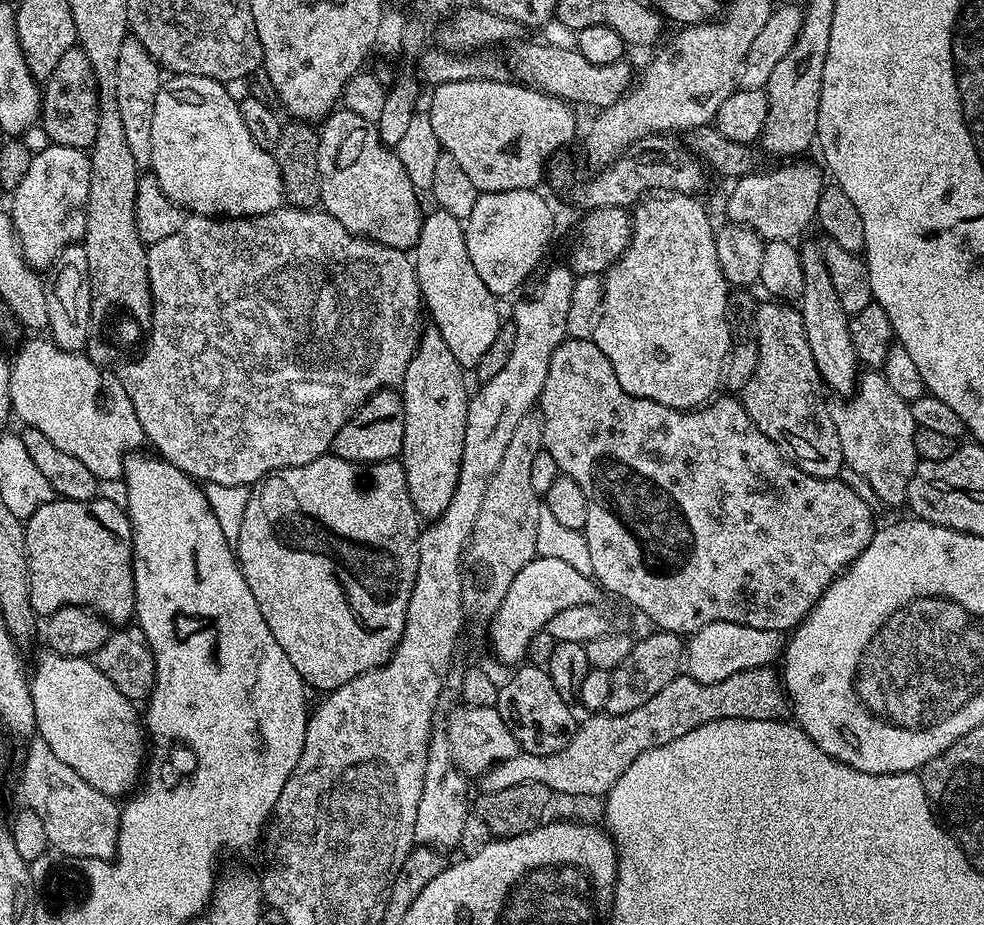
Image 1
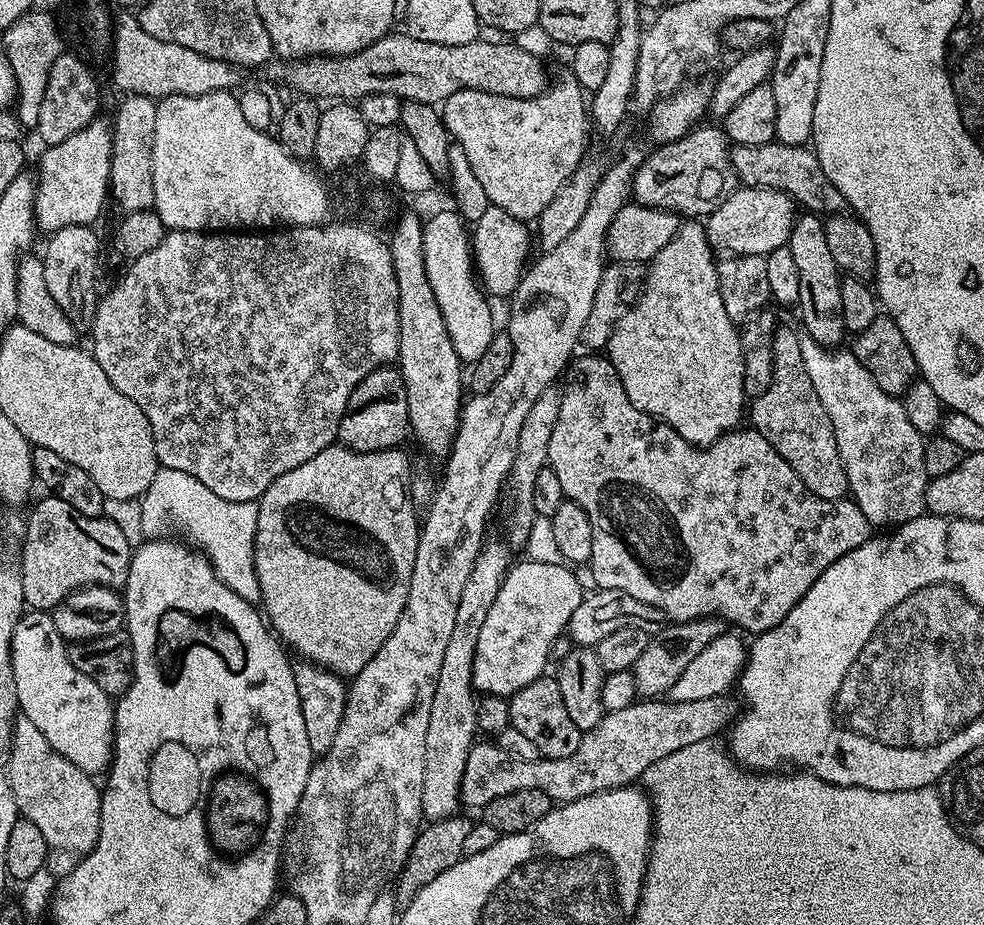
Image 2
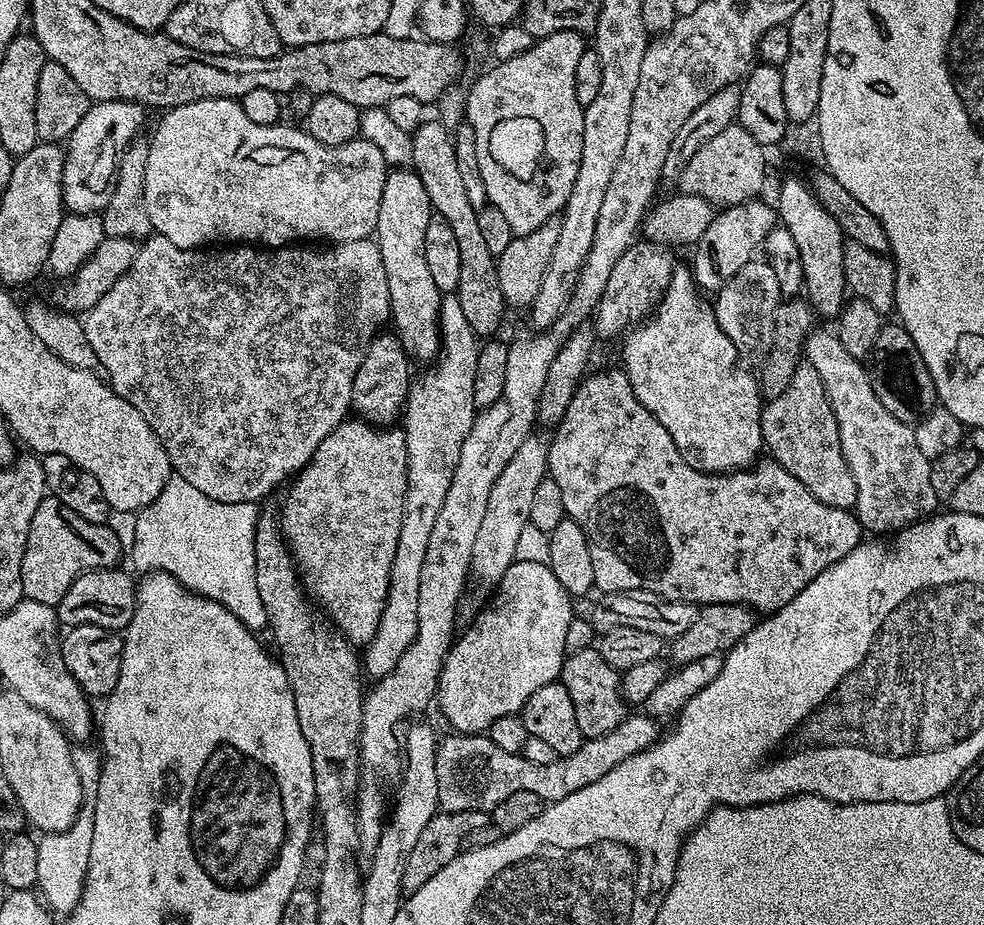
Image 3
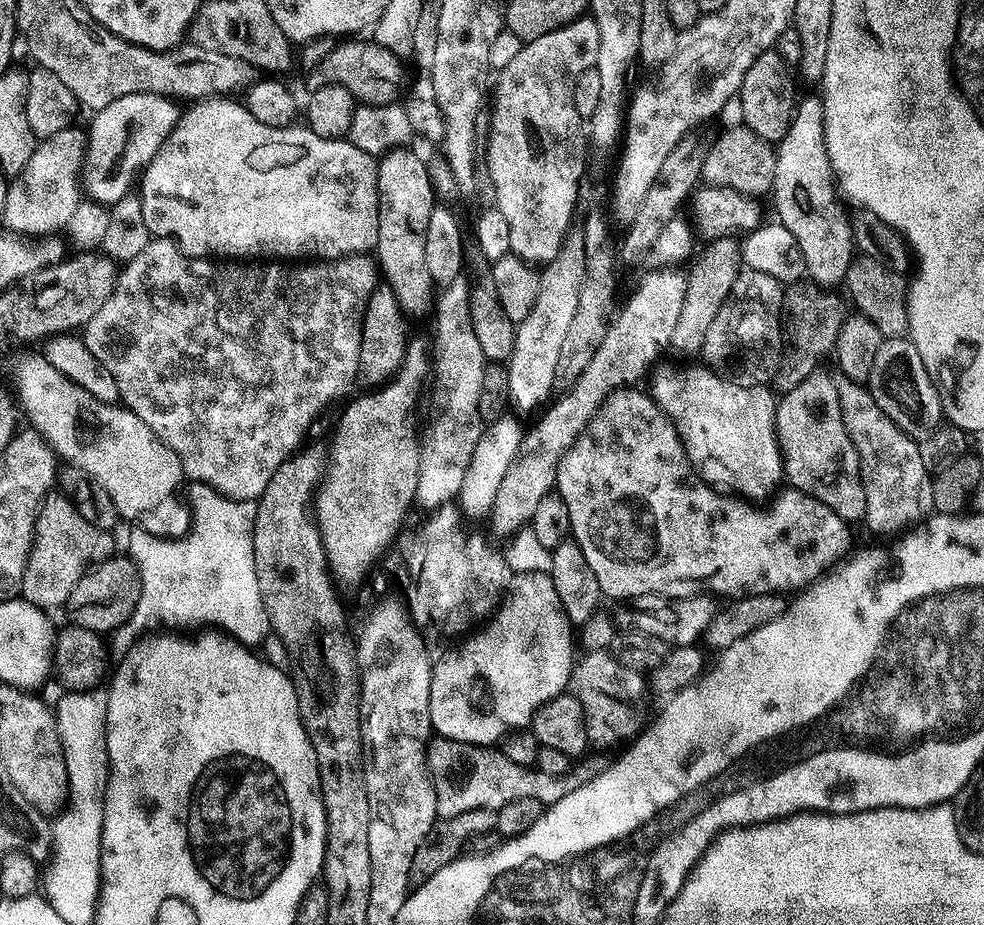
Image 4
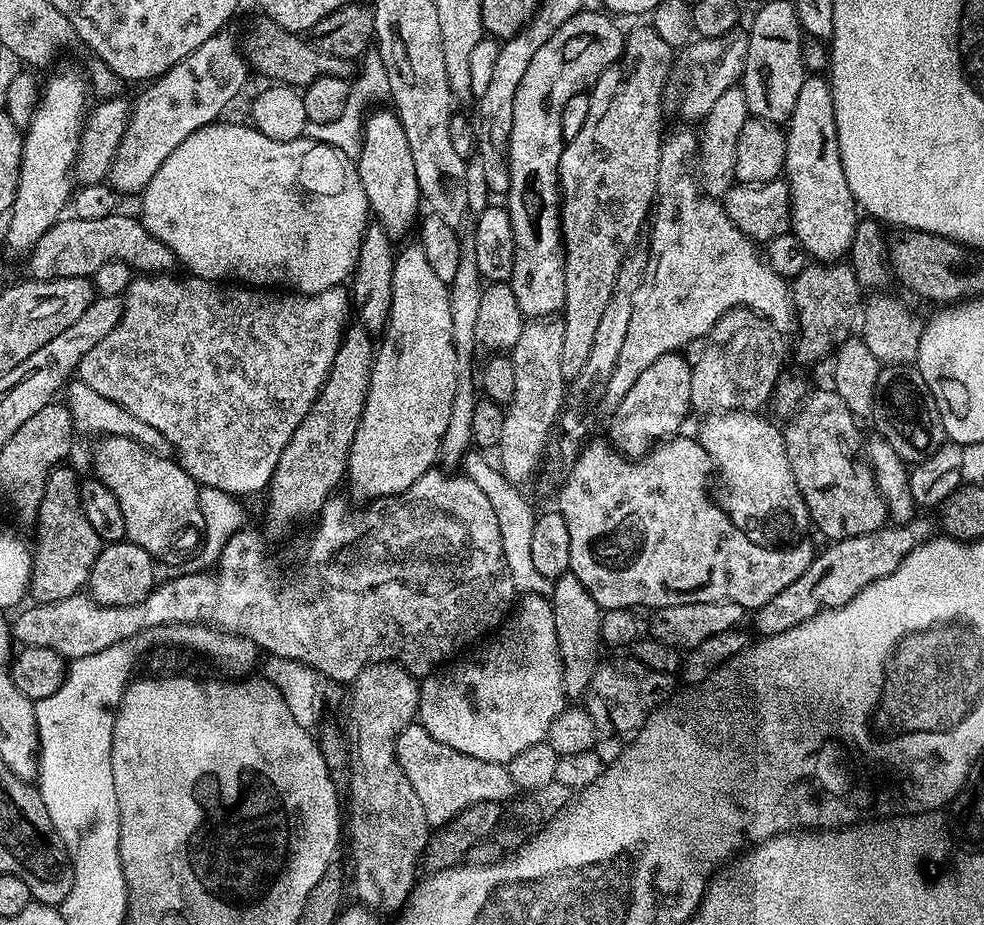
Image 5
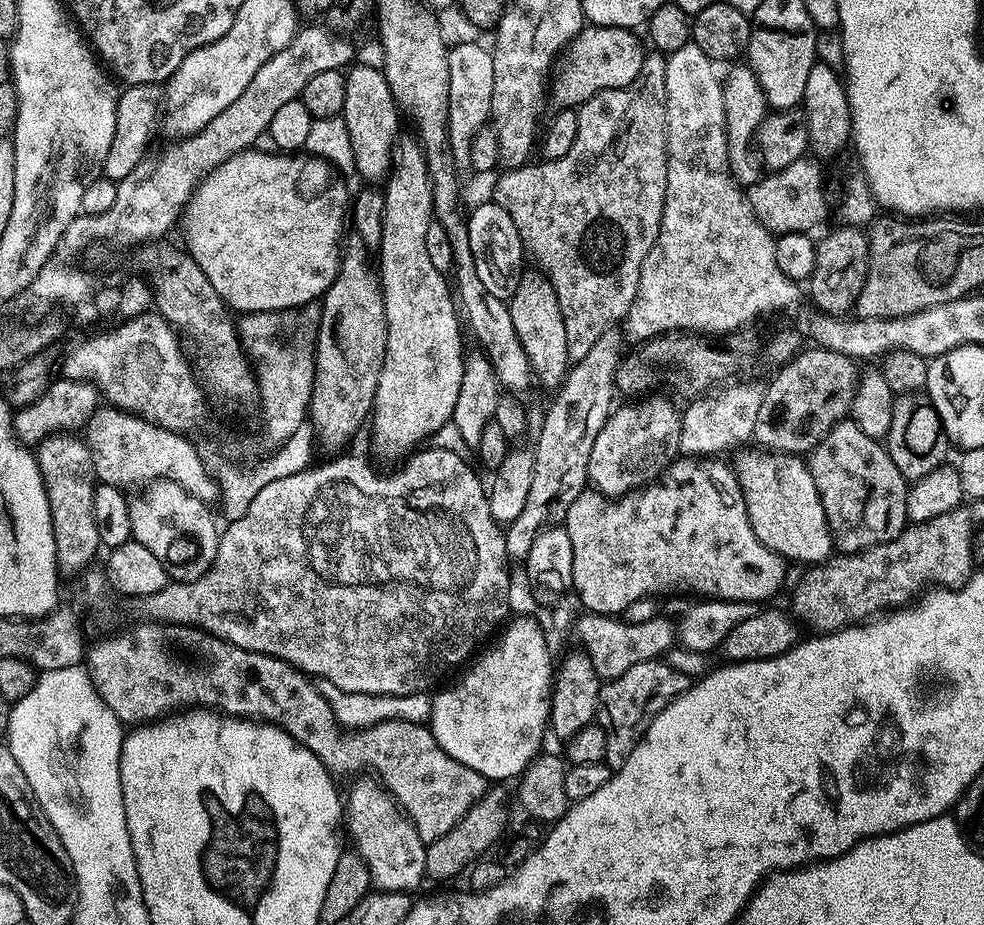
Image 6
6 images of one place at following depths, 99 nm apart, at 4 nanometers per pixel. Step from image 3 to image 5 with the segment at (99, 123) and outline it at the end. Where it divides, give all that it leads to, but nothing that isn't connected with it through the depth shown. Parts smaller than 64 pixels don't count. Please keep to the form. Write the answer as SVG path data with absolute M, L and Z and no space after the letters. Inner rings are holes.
M221 30L211 36L198 50L180 60L169 72L157 76L136 104L131 105L128 125L122 142L112 163L110 183L117 193L140 194L145 186L158 174L158 166L194 134L207 124L215 124L221 119L224 107L244 88L250 77L250 65L243 51L236 52L236 40Z

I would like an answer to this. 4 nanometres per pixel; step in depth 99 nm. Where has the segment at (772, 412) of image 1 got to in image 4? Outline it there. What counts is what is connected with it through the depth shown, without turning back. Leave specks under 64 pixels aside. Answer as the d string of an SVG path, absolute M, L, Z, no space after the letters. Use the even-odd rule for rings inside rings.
M817 370L810 374L810 378L798 382L794 390L783 393L776 406L776 440L780 443L780 457L784 460L784 475L791 487L822 502L822 506L828 506L845 522L860 522L864 520L864 512L867 510L866 490L863 489L860 477L859 454L843 425L837 385L837 381L832 381L824 370Z

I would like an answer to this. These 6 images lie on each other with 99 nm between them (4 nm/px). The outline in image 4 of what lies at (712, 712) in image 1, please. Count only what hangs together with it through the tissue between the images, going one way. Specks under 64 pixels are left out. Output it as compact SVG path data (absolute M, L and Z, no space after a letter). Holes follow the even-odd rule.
M436 736L426 744L428 777L434 788L436 814L442 820L454 818L454 814L466 814L466 810L501 808L506 802L515 802L518 798L538 798L538 802L545 806L558 802L558 798L566 798L566 794L606 767L605 761L587 760L583 761L584 768L576 766L565 776L555 776L546 774L539 766L526 768L510 762L510 758L496 746L454 742L445 736Z

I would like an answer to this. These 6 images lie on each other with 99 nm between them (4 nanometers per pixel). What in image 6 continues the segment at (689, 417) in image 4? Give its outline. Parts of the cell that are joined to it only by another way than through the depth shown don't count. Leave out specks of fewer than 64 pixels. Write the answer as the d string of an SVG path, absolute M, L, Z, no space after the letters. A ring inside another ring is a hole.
M755 447L737 454L734 471L758 542L788 562L797 560L803 566L824 563L833 555L834 545L807 463L796 454Z

